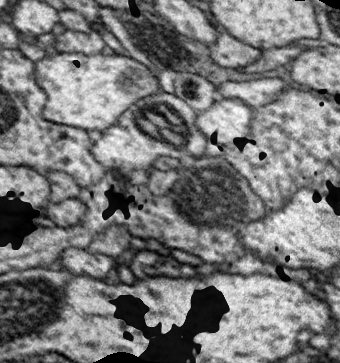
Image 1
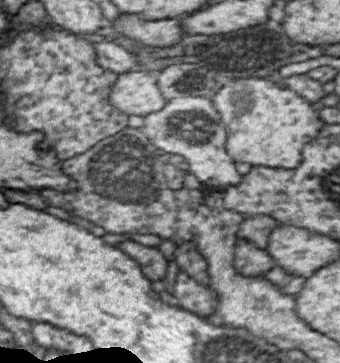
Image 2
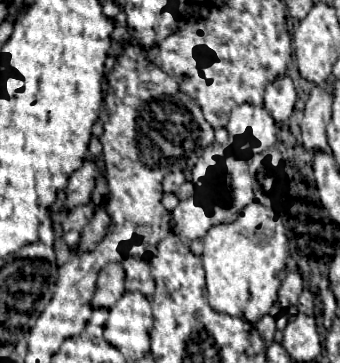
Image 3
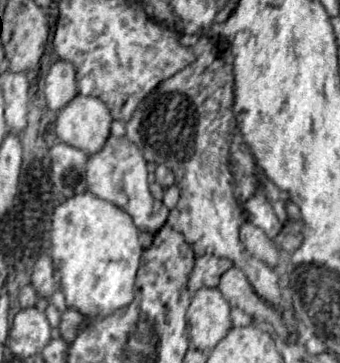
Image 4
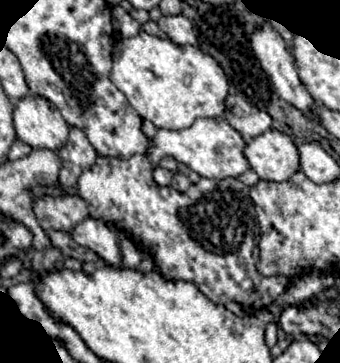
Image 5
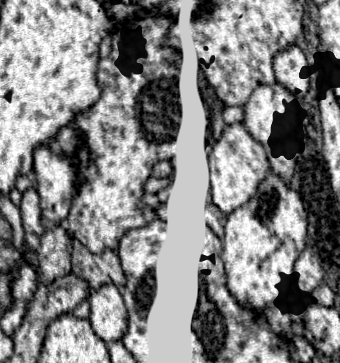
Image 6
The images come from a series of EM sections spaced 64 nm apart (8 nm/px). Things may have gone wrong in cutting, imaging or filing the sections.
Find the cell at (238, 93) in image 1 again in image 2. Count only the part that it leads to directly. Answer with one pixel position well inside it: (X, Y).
(109, 56)

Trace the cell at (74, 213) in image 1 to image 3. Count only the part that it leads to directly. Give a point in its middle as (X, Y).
(110, 287)

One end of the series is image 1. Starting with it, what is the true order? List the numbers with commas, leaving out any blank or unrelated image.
1, 2, 3, 4, 5, 6

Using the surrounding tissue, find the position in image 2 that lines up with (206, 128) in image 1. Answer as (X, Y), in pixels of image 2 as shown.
(157, 110)

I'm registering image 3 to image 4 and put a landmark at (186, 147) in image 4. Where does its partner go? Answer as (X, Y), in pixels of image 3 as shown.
(149, 149)

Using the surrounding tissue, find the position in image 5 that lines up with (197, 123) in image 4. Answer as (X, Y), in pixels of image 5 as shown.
(191, 243)

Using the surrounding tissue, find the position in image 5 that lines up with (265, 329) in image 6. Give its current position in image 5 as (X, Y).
(112, 30)

